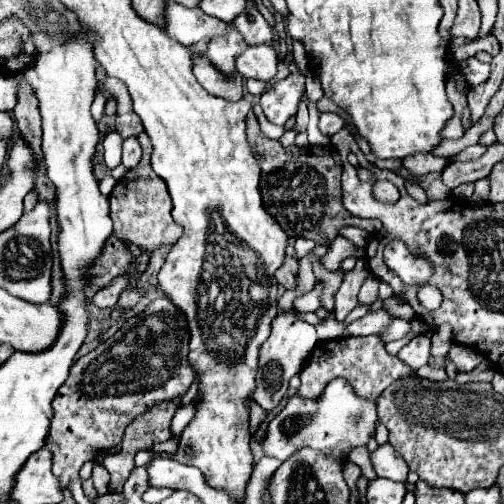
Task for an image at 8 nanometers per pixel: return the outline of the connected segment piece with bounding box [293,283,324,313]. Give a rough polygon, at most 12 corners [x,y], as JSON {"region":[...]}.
{"region":[[324,283],[306,293],[304,297],[296,297],[294,308],[316,311],[320,307],[322,287]]}

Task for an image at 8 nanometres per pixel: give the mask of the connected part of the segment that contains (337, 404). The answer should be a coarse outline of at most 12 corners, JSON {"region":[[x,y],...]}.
{"region":[[336,377],[316,401],[290,397],[266,455],[310,447],[346,465],[374,437],[376,401]]}

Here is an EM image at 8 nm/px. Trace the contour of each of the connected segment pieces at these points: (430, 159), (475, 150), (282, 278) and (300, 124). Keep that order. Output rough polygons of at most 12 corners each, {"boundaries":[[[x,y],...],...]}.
{"boundaries":[[[410,157],[406,169],[416,175],[426,175],[442,171],[446,167],[446,159],[436,157]],[[472,145],[458,153],[456,161],[478,159],[486,153],[486,147]],[[286,257],[276,271],[284,289],[294,289],[298,279],[298,261]],[[308,99],[300,103],[296,115],[296,133],[304,133],[308,127]]]}

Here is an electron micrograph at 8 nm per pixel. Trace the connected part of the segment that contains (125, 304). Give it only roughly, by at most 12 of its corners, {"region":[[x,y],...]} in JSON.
{"region":[[136,289],[124,291],[118,305],[130,309],[140,301],[142,293]]}

